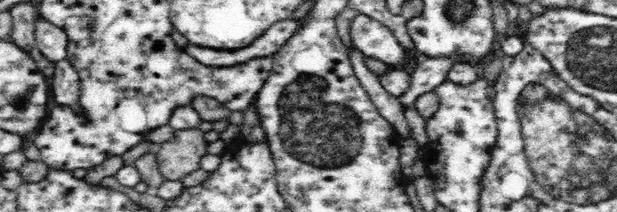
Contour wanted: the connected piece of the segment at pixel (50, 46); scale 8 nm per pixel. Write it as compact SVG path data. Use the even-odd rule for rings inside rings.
M38 17L34 30L35 46L45 58L56 63L67 58L67 33L61 27Z

